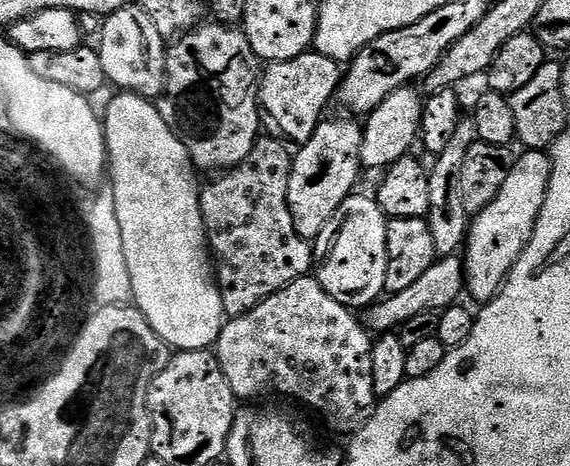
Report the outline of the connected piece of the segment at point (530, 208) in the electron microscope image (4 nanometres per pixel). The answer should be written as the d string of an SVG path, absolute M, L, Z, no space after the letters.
M525 149L516 159L514 168L510 168L510 176L506 176L506 184L502 184L502 192L482 208L480 214L471 219L468 227L468 241L462 254L464 264L464 285L467 297L472 297L476 304L489 302L502 288L508 274L514 268L518 256L526 248L530 236L534 232L534 224L538 220L538 212L542 212L542 204L546 200L546 192L550 188L552 160L545 151Z

